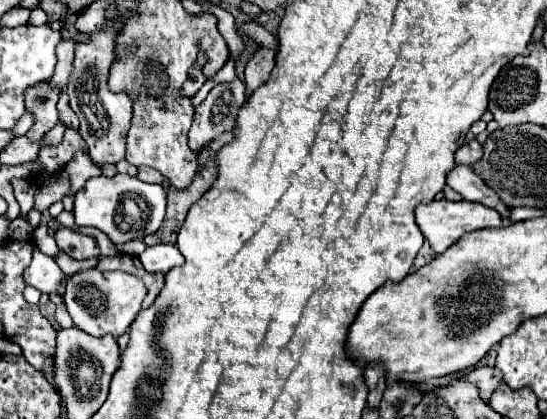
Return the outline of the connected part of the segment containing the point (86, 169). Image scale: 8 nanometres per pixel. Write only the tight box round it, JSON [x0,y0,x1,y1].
[65,151,101,197]

